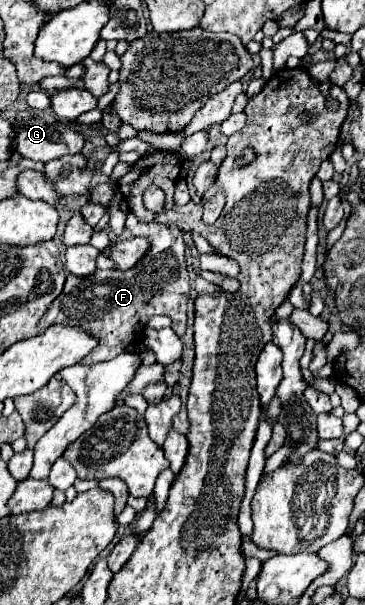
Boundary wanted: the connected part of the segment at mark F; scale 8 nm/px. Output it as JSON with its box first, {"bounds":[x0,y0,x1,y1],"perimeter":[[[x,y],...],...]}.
{"bounds":[39,215,189,365],"perimeter":[[[127,215],[125,227],[133,235],[139,235],[139,237],[145,237],[145,239],[151,241],[151,247],[149,247],[147,255],[135,267],[131,267],[129,271],[119,271],[119,269],[101,271],[101,269],[97,269],[95,275],[87,275],[87,279],[69,273],[61,295],[51,303],[51,307],[47,309],[47,313],[43,315],[43,319],[39,321],[39,333],[43,333],[45,329],[49,329],[51,325],[73,325],[73,327],[79,327],[79,329],[87,331],[91,337],[97,335],[99,345],[85,359],[81,359],[83,365],[99,363],[99,361],[109,361],[109,359],[117,357],[121,351],[137,351],[137,347],[143,341],[145,323],[153,315],[167,315],[167,317],[171,317],[173,331],[179,337],[183,337],[185,335],[185,329],[187,329],[189,273],[187,273],[187,263],[185,263],[185,241],[183,241],[183,233],[177,227],[163,227],[163,225],[155,223],[155,221],[143,223],[135,215]]]}

